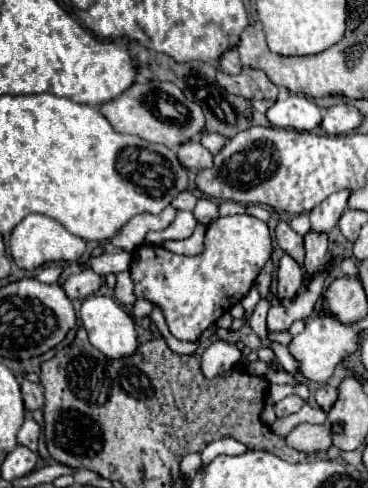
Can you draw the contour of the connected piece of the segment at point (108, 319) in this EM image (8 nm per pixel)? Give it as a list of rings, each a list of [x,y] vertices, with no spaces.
[[[104,295],[86,297],[80,307],[80,319],[88,331],[90,343],[106,357],[118,359],[136,351],[136,325],[114,299]]]

